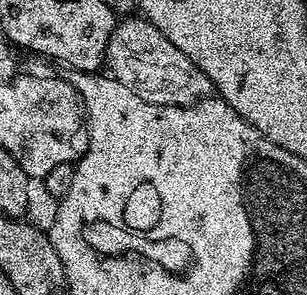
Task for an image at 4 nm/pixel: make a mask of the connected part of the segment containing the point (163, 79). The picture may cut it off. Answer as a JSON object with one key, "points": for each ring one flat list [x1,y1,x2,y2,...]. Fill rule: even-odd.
{"points":[[125,17,114,26,105,50,108,74,127,85,143,101,160,107,191,107,206,94,209,78,179,48,171,45,159,29,144,17]]}

